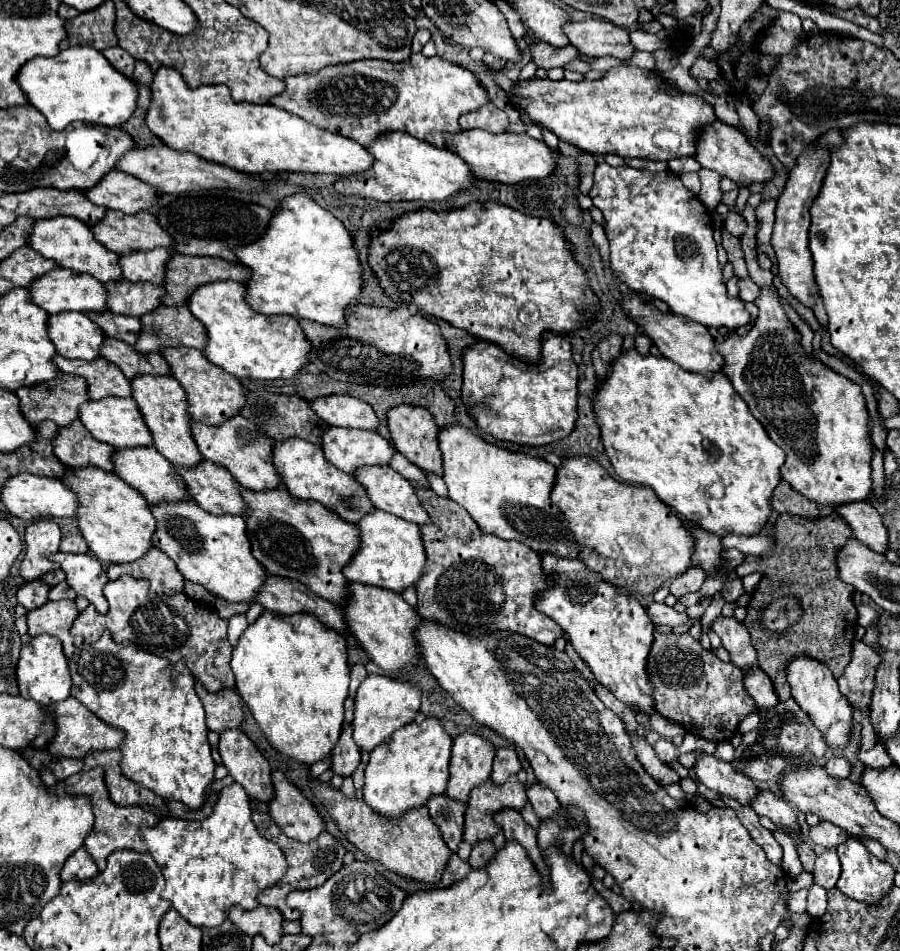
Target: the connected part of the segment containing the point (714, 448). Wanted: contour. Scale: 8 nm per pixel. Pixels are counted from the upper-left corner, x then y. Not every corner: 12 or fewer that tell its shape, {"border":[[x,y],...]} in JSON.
{"border":[[629,349],[593,413],[625,483],[757,535],[785,453],[723,373]]}

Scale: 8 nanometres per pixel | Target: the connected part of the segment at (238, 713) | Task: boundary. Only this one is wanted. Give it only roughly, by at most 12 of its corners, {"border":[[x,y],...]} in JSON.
{"border":[[195,683],[211,731],[239,729],[245,705],[235,689]]}

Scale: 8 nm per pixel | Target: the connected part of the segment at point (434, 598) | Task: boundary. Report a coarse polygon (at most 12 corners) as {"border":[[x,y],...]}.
{"border":[[411,485],[431,517],[417,613],[467,635],[543,645],[537,553],[481,533]]}

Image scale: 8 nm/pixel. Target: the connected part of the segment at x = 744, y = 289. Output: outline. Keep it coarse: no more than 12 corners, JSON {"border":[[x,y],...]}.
{"border":[[739,279],[737,287],[743,301],[757,299],[759,285]]}

